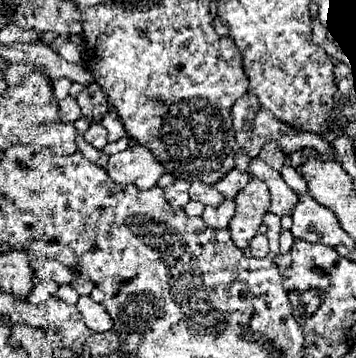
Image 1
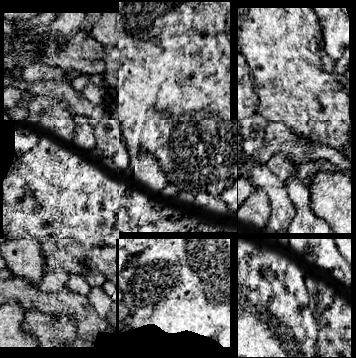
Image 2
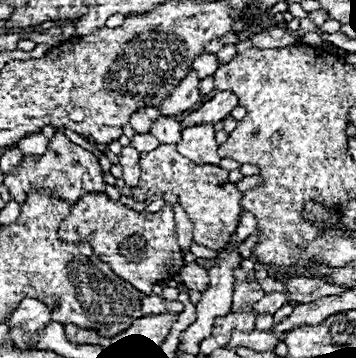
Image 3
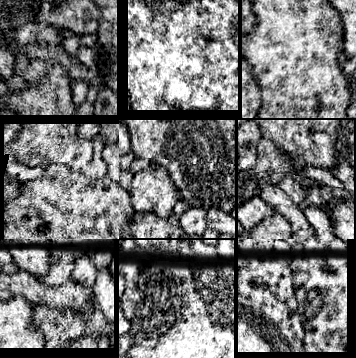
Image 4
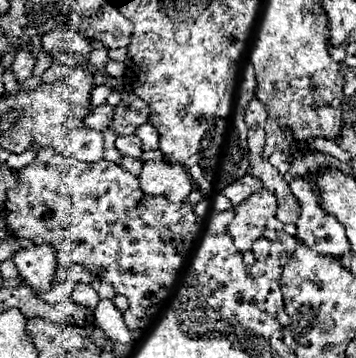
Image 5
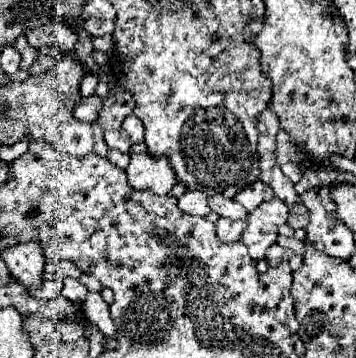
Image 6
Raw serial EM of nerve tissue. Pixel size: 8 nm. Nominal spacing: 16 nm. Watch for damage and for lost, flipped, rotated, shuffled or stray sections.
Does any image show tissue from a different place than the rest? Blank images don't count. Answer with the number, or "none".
3

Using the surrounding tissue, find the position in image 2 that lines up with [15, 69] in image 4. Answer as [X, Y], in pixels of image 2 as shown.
[19, 102]

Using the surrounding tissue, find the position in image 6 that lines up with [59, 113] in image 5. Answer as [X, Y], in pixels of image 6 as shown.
[50, 104]

